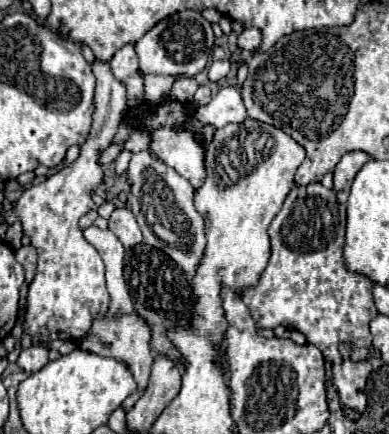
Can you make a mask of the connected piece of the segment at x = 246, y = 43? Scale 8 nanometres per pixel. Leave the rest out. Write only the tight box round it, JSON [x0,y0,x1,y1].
[236,28,262,50]

